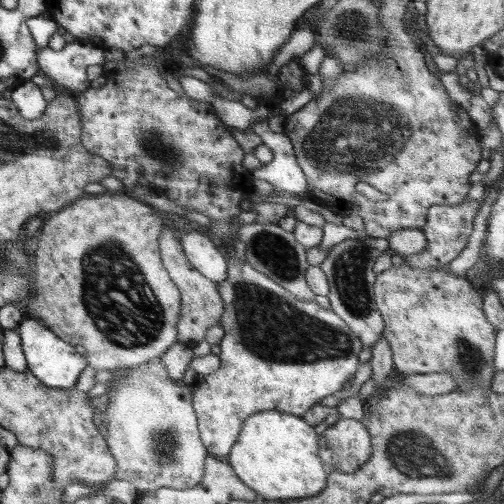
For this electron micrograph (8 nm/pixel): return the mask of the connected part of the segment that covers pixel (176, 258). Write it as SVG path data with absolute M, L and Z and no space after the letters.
M166 226L159 234L159 249L164 268L168 271L170 278L174 281L181 294L181 311L177 322L177 340L189 345L195 345L200 340L205 339L208 328L220 325L221 316L224 312L224 303L217 289L217 282L206 278L190 264L184 254L181 243Z

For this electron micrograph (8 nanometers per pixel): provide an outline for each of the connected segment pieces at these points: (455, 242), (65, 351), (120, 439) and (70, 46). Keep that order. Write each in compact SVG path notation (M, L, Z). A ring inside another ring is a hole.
M474 199L470 202L462 202L458 207L448 205L434 205L428 210L426 225L421 229L426 237L427 245L424 252L418 254L406 254L403 256L404 262L413 269L423 271L433 271L434 269L447 267L449 262L464 250L464 246L473 231L473 222L476 212L482 208L483 202Z
M35 318L22 320L16 330L21 338L21 347L27 360L27 370L46 386L57 389L74 388L78 376L88 366L87 357L78 356L71 342L61 339L48 326L41 326L40 320Z
M152 360L145 362L143 365L138 365L129 369L120 369L122 372L119 379L112 379L109 384L110 388L105 393L108 396L108 404L106 406L106 430L108 434L104 436L107 440L108 447L110 448L112 455L116 458L116 477L114 480L126 480L136 487L136 491L139 495L144 493L152 493L154 491L160 491L164 488L172 488L176 490L190 489L197 486L204 475L206 458L209 453L206 448L202 445L200 434L198 431L198 422L195 410L193 409L193 387L181 385L176 379L170 378L166 367L158 360Z
M75 40L66 43L63 49L38 47L38 63L54 86L73 92L84 93L91 87L86 68L94 64L105 64L105 50L91 43Z

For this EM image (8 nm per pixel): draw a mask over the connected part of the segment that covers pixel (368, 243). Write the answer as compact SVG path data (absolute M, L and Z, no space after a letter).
M361 234L356 239L346 239L329 249L328 256L319 267L326 275L329 284L330 308L346 323L350 330L359 336L364 349L371 348L383 336L384 319L377 309L373 286L376 273L372 271L378 256L389 252L388 239L374 238Z

